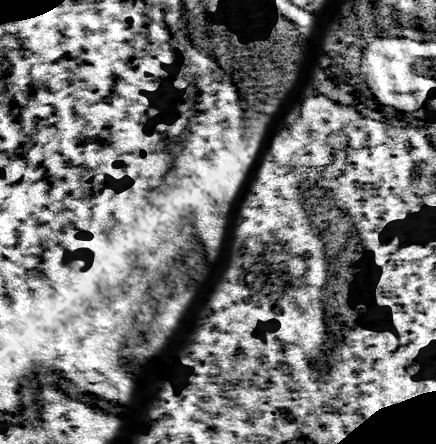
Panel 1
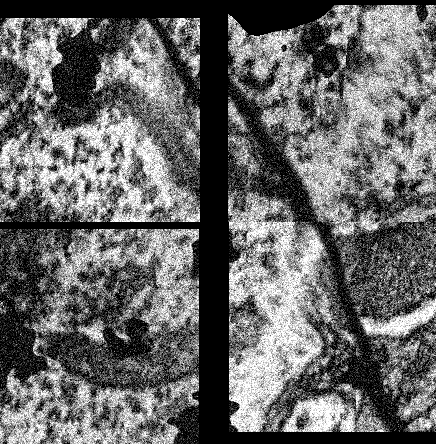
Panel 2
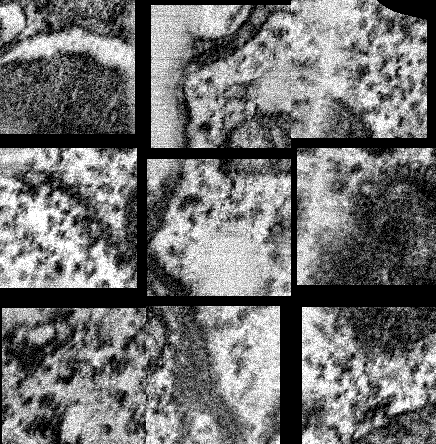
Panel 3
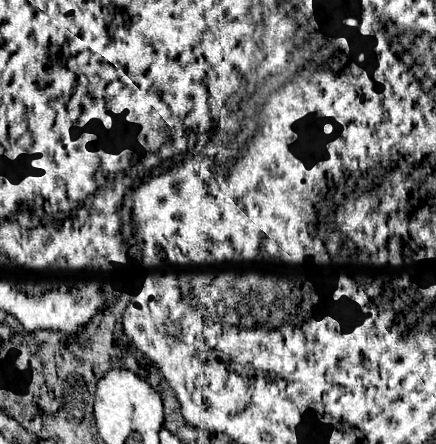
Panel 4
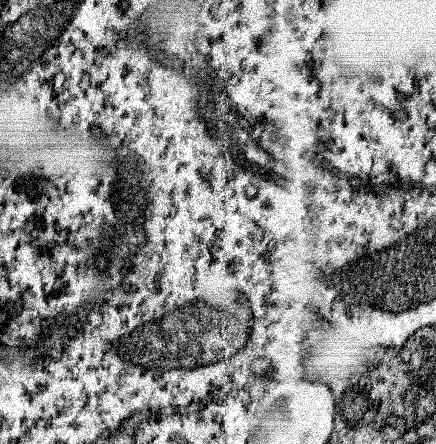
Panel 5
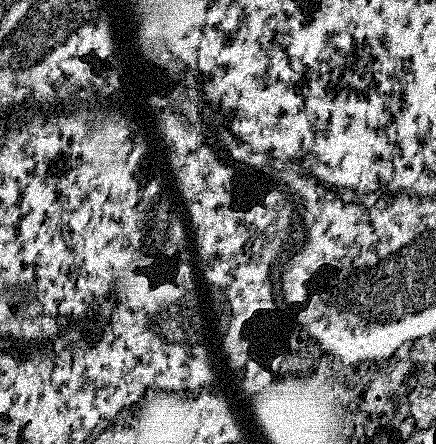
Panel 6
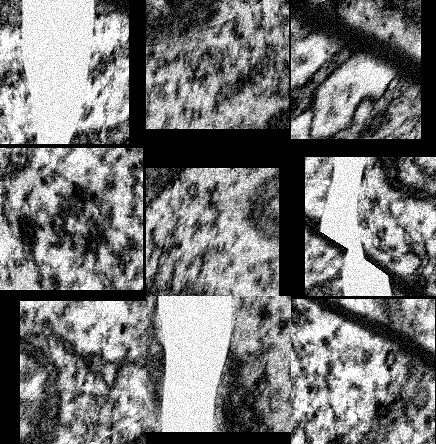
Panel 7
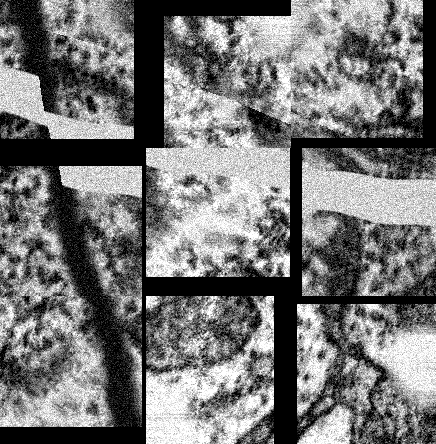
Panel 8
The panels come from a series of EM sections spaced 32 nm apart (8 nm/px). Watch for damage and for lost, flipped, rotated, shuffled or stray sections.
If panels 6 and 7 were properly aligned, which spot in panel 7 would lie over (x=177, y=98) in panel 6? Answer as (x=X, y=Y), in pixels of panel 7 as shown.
(x=156, y=400)

